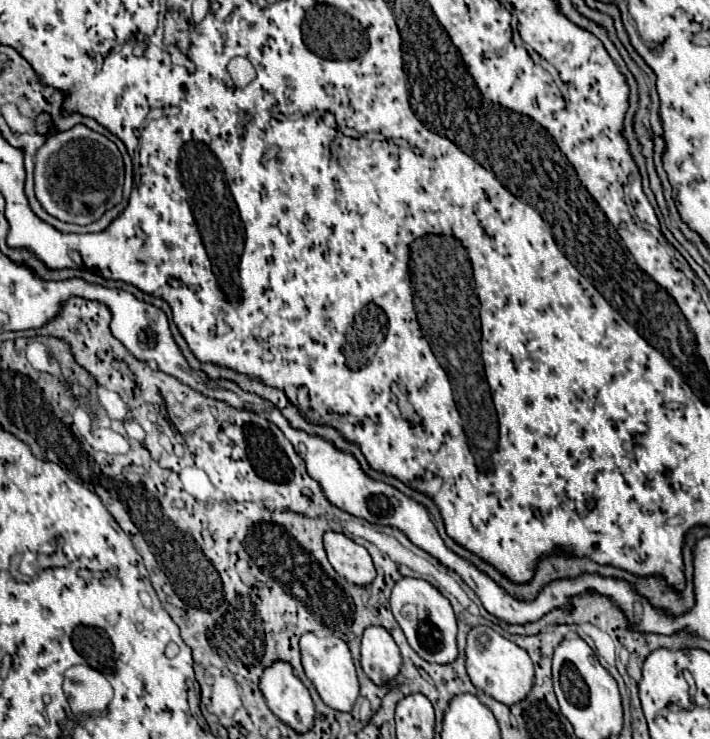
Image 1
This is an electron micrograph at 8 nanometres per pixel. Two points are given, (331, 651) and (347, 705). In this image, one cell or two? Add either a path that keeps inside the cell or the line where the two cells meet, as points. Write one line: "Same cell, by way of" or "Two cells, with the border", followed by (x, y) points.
Same cell, by way of (333, 678)

